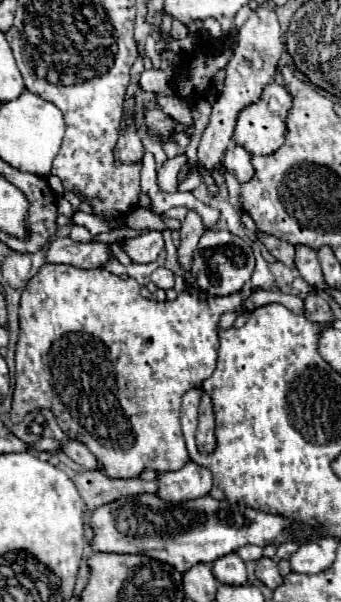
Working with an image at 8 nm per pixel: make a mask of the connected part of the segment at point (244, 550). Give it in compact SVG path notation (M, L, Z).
M242 546L242 548L238 548L238 556L242 558L242 560L260 560L262 558L262 548L258 548L258 546Z

